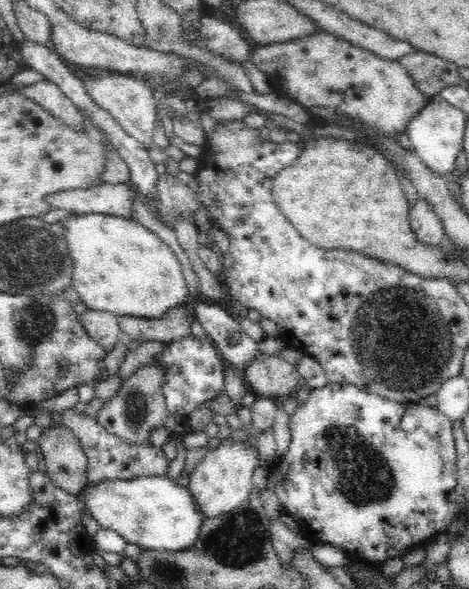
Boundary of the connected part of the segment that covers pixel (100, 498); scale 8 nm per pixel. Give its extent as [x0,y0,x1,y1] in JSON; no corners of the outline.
[78,474,206,551]

